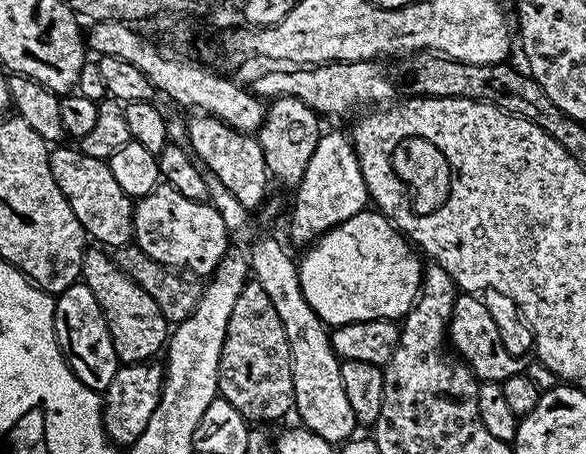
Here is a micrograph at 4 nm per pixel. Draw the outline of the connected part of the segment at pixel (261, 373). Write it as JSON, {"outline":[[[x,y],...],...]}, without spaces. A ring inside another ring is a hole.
{"outline":[[[254,281],[247,282],[241,289],[241,297],[237,297],[233,313],[229,317],[229,329],[225,329],[219,366],[219,395],[225,401],[229,401],[229,405],[233,405],[244,419],[255,425],[267,425],[263,423],[271,423],[282,415],[290,416],[295,405],[291,354],[289,341],[285,337],[285,325],[277,309],[273,309],[269,293],[265,293],[265,289],[261,289],[261,285]]]}

